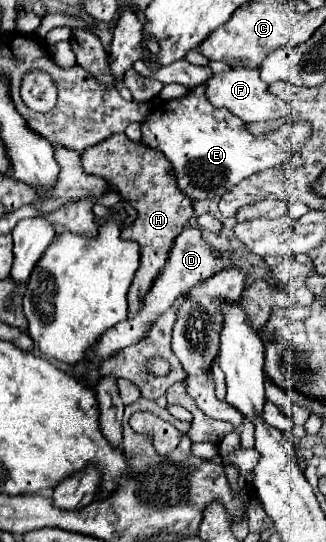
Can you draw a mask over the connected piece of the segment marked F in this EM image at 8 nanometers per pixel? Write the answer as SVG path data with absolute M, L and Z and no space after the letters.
M230 66L226 72L212 74L204 84L206 98L216 108L226 108L234 116L238 116L242 122L268 122L268 120L288 119L290 107L280 100L276 94L268 92L268 84L260 78L260 68L248 68L248 66Z

